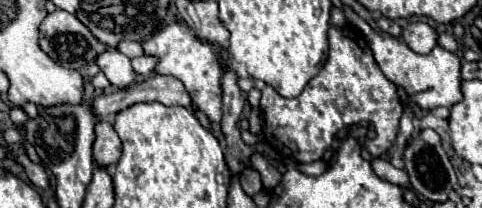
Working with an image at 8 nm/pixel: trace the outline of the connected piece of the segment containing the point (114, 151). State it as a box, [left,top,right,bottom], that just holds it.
[94,121,122,169]

